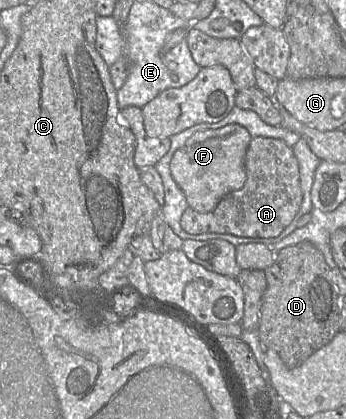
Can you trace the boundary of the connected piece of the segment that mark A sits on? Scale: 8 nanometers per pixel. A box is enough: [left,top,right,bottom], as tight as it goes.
[180,137,302,238]

